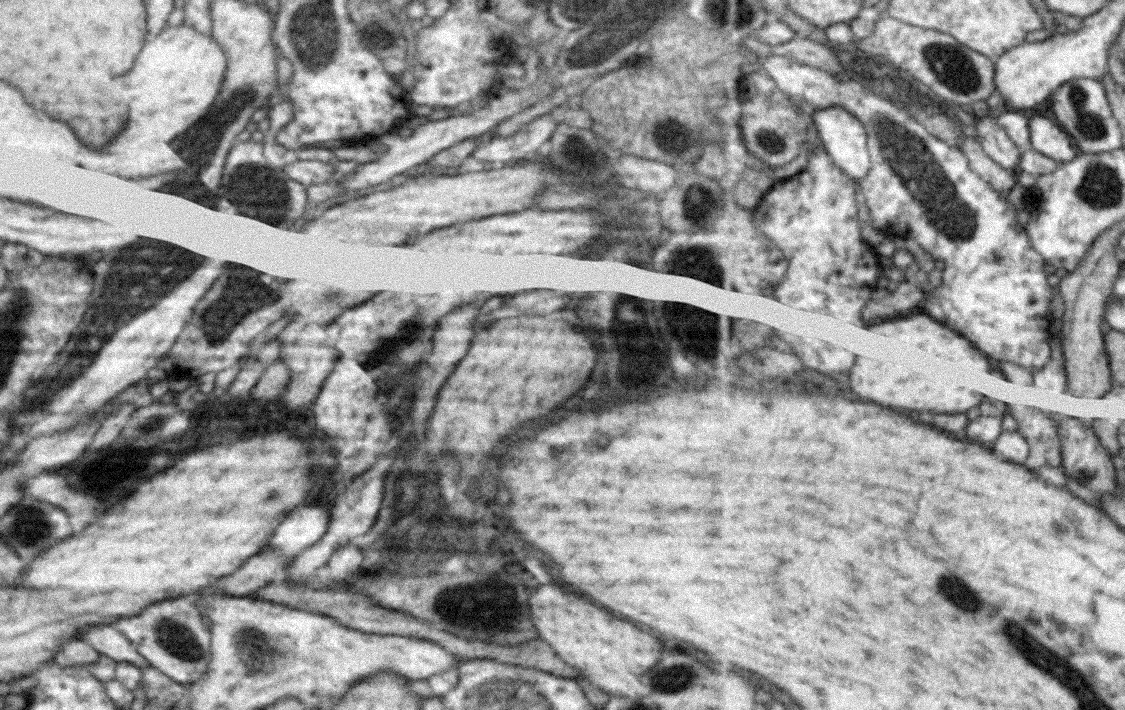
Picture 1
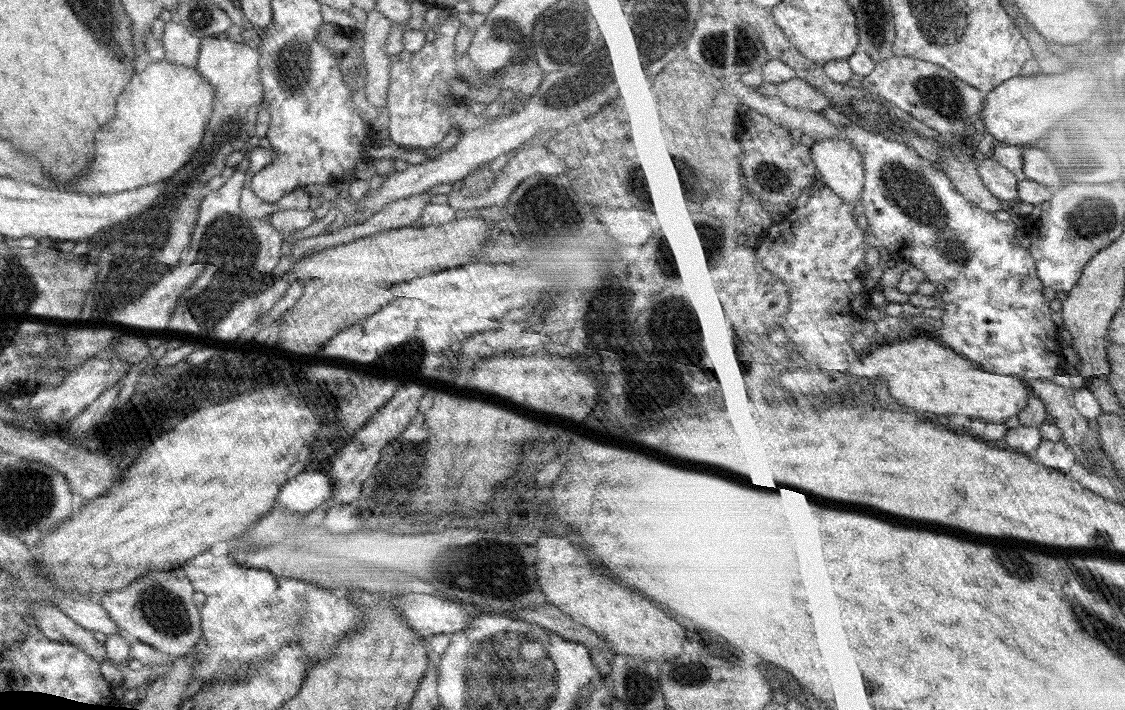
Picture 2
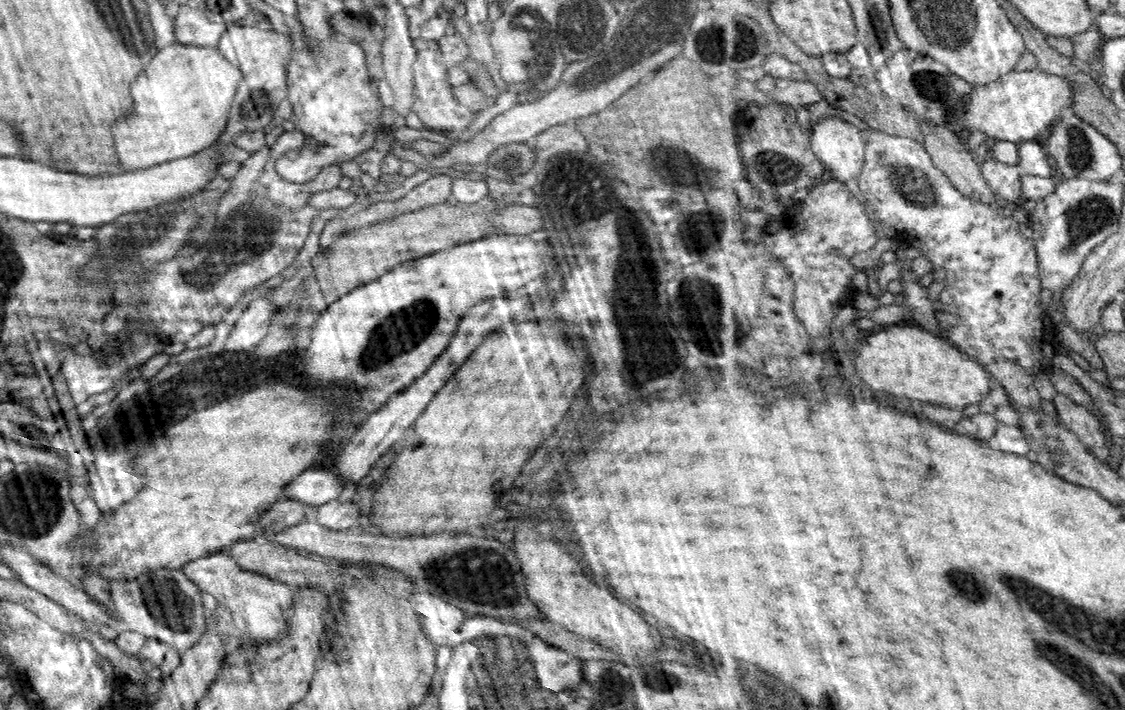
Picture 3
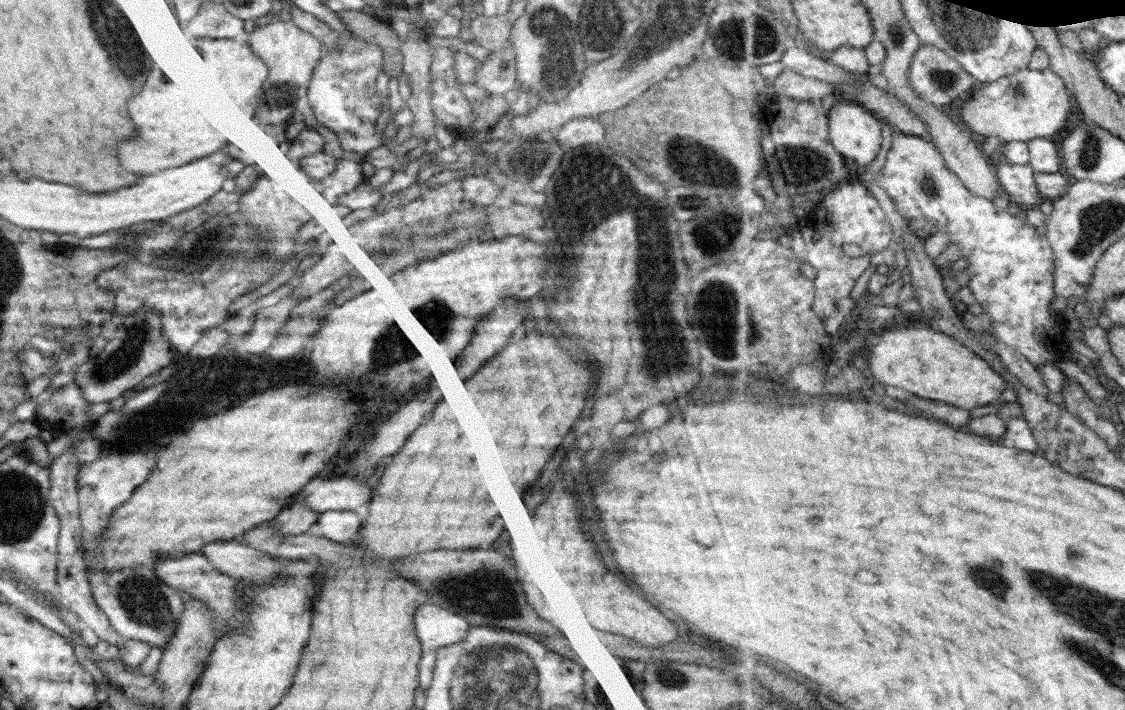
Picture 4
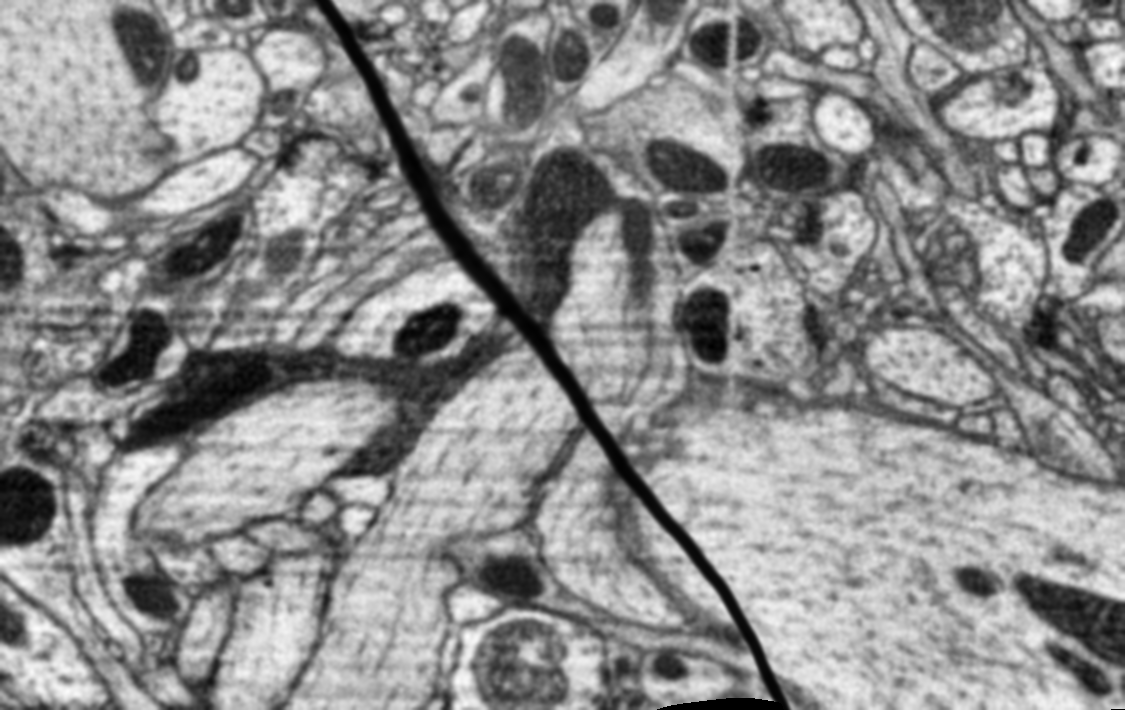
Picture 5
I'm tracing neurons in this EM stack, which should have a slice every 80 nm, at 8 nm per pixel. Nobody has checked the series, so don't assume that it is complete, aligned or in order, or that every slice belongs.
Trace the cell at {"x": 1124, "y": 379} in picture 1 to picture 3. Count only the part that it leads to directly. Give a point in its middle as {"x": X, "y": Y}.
{"x": 1121, "y": 356}

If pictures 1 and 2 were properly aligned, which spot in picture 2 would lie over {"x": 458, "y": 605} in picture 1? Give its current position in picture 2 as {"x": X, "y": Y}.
{"x": 456, "y": 564}

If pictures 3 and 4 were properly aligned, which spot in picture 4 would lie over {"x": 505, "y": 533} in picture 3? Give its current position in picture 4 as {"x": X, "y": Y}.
{"x": 504, "y": 543}

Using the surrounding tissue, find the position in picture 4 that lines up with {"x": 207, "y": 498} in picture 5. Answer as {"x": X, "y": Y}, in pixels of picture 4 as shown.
{"x": 196, "y": 499}

